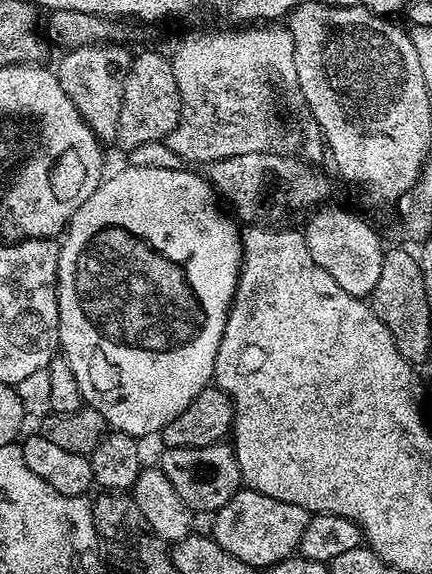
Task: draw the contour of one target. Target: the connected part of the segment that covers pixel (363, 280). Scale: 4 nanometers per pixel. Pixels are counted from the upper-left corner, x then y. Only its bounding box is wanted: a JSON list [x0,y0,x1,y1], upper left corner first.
[304,204,384,298]

